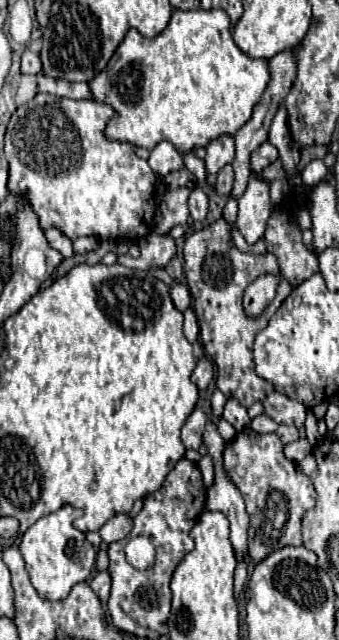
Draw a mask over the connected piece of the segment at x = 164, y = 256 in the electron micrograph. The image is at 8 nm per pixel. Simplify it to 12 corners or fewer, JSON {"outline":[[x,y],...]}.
{"outline":[[151,232],[139,258],[117,256],[129,268],[165,268],[175,256],[175,240]]}

